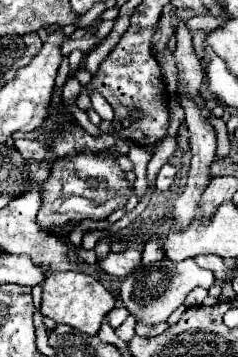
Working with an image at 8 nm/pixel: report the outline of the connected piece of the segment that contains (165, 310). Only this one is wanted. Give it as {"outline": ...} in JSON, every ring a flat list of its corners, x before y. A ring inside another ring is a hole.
{"outline":[[188,258,184,262,172,262,172,260,160,260,152,262,148,266,136,268,126,280,122,282,120,288,120,298,124,306,128,308,130,314,138,318,138,322,148,322,148,324,158,324,164,322,178,306,184,304,186,296,196,288,210,288,214,282,214,276,210,270,200,268,194,258]]}

